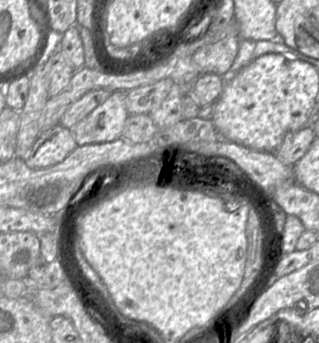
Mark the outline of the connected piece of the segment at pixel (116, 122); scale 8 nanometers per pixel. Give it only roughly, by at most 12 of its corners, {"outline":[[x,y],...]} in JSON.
{"outline":[[114,91],[70,130],[78,146],[122,137],[125,92]]}

